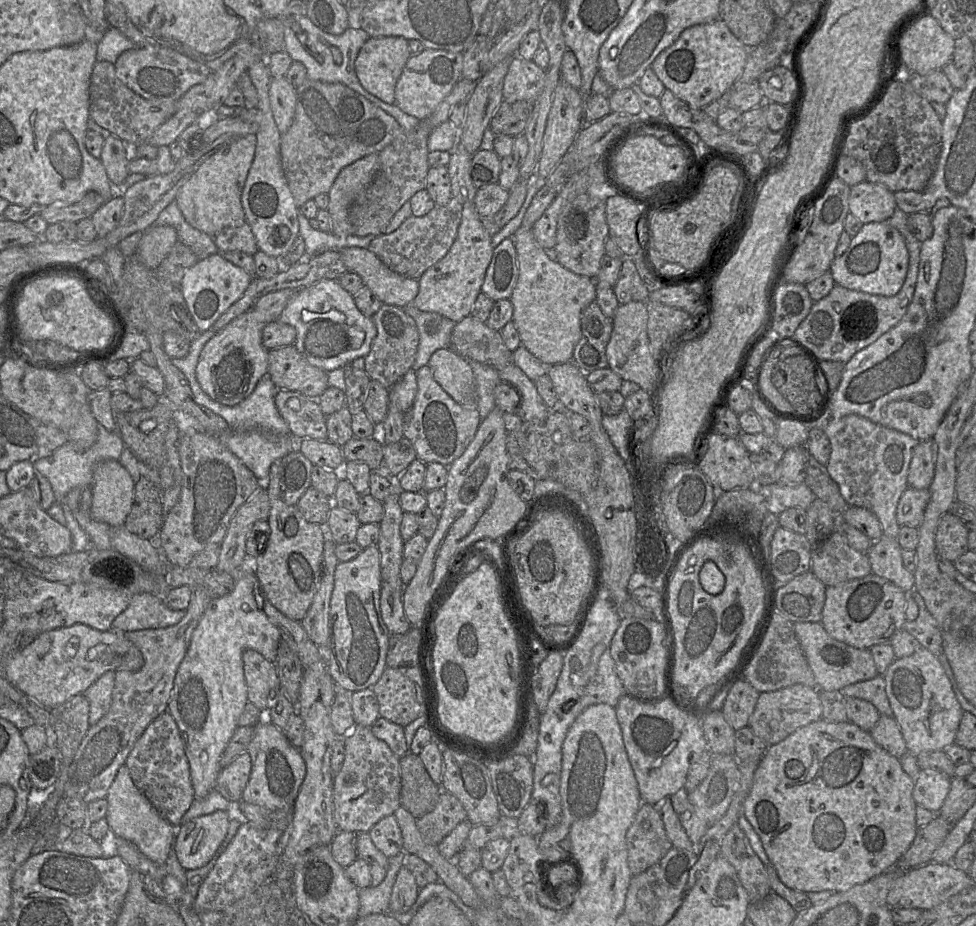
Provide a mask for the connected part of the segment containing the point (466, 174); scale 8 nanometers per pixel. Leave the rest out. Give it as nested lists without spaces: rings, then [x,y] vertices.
[[[457,142],[447,165],[452,197],[457,198],[461,204],[473,202],[478,190],[471,179],[472,156]]]

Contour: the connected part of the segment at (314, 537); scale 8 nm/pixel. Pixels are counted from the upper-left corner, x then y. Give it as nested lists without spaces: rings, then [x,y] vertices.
[[[281,460],[270,467],[266,481],[260,481],[269,496],[270,511],[267,522],[270,527],[266,548],[248,564],[253,567],[261,594],[286,617],[301,622],[306,615],[321,577],[323,545],[326,529],[304,519],[296,505],[287,505],[282,499]]]

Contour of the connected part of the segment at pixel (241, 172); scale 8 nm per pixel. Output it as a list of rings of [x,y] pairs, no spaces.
[[[256,135],[236,138],[206,159],[178,191],[175,201],[186,222],[195,229],[215,237],[227,227],[246,223],[241,194],[256,148]]]

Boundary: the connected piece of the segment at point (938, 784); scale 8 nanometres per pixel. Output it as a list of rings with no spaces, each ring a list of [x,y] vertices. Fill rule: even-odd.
[[[921,770],[913,789],[917,805],[938,813],[950,791],[952,778],[934,770]]]

